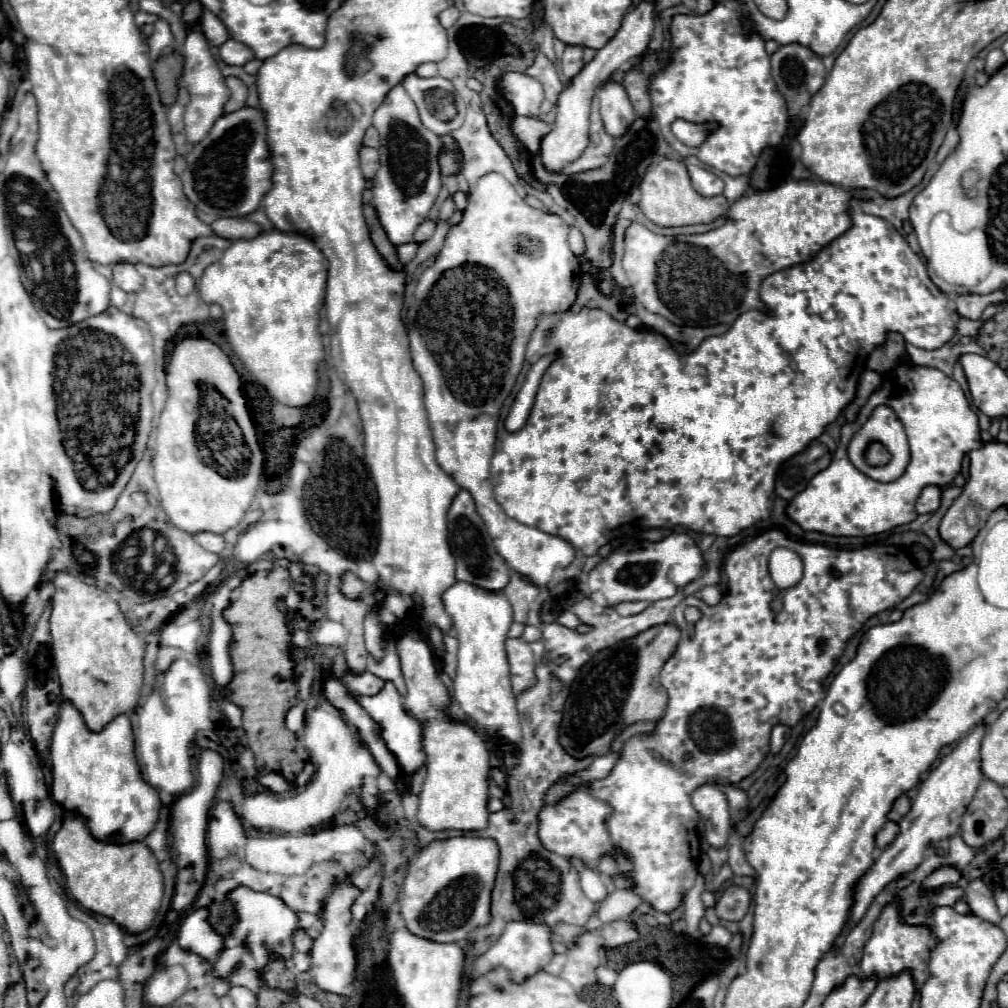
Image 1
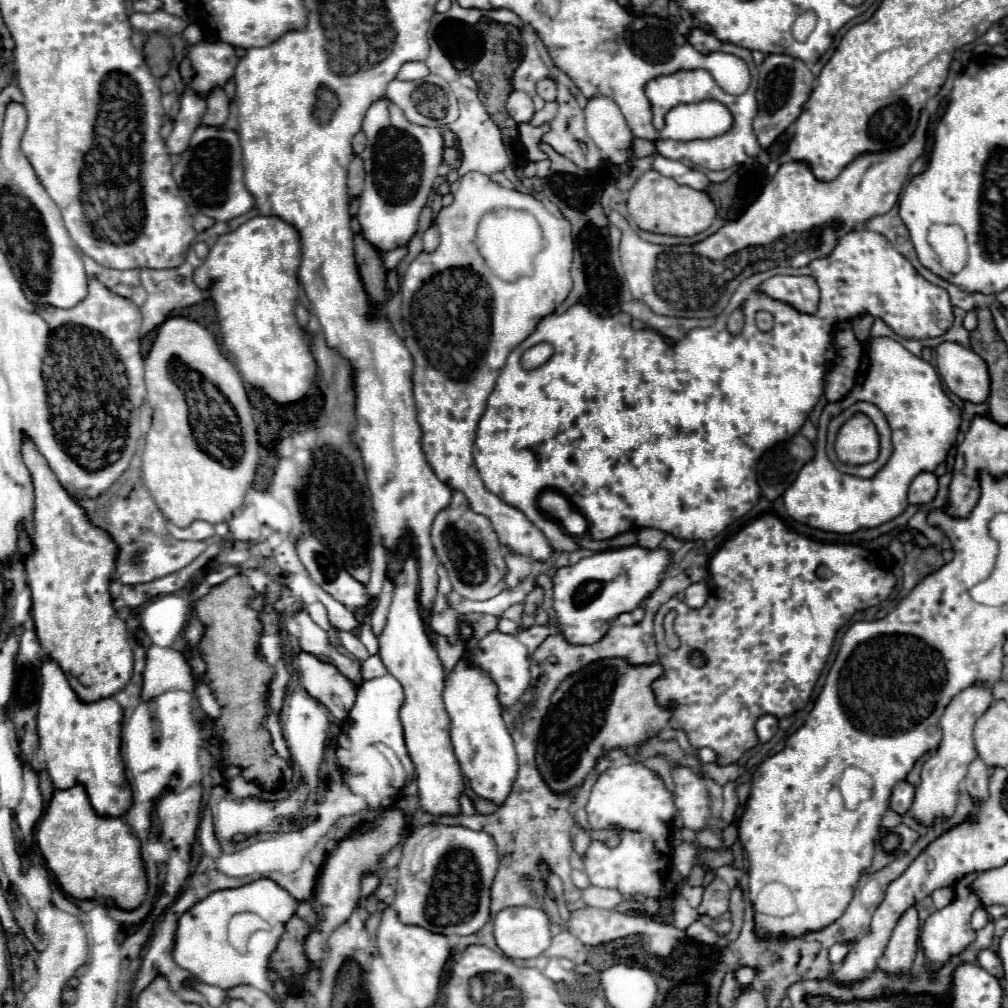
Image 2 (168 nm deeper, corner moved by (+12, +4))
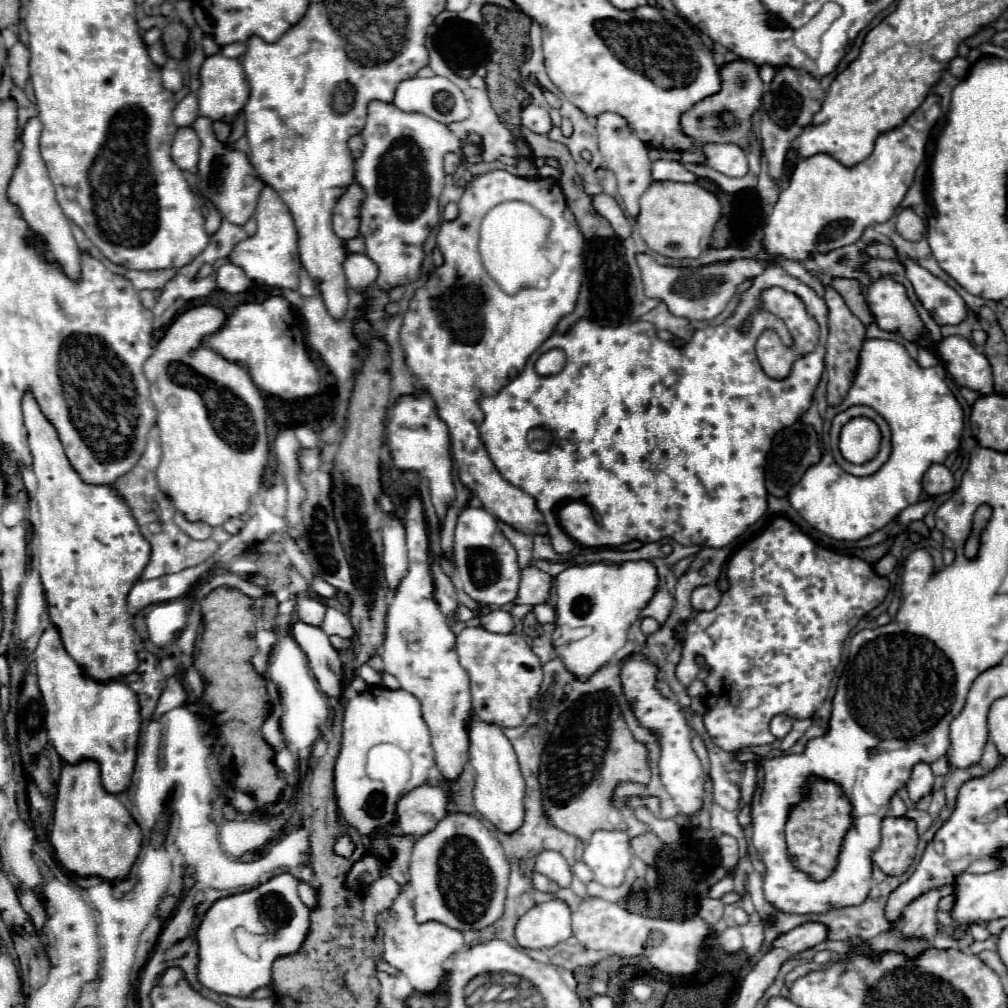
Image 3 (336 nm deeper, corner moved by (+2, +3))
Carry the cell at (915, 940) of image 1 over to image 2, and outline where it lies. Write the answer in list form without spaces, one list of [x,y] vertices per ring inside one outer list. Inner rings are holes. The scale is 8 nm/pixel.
[[[837,943],[837,945],[833,945],[831,949],[829,949],[829,959],[831,959],[831,963],[841,963],[843,959],[845,959],[845,953],[849,953],[849,945],[847,943]]]

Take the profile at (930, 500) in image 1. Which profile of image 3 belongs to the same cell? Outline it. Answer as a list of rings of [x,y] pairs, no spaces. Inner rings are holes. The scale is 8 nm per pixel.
[[[933,464],[923,478],[923,488],[929,496],[939,496],[939,494],[951,492],[953,486],[955,486],[953,474],[943,464]]]

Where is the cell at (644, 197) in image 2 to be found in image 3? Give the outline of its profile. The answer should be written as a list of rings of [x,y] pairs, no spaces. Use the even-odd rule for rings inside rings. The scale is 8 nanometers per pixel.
[[[653,182],[641,196],[641,212],[637,218],[637,230],[647,246],[665,258],[699,258],[707,250],[713,228],[721,218],[721,204],[715,194],[691,182]]]

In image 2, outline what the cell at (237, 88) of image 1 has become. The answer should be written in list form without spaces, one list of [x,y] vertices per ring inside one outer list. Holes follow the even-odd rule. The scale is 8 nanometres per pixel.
[[[213,87],[207,95],[207,113],[201,119],[201,125],[225,125],[229,115],[229,99],[221,87]]]

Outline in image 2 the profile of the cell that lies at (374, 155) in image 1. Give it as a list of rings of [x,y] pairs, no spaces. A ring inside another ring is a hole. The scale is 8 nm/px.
[[[353,157],[349,163],[349,193],[351,193],[351,197],[361,195],[363,179],[365,179],[363,161],[361,161],[361,157]]]

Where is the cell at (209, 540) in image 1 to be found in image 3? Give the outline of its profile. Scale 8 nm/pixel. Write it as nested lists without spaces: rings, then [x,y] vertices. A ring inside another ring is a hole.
[[[175,514],[175,524],[191,538],[195,540],[205,540],[211,536],[211,526],[207,526],[205,522],[187,522],[187,518],[183,518],[183,514]]]

